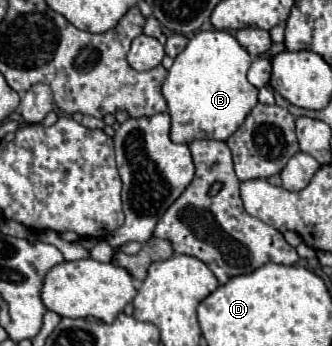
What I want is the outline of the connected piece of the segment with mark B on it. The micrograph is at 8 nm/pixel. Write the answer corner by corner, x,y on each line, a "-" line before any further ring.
199,31
187,47
175,57
163,83
163,97
171,115
171,141
191,143
193,139
227,141
241,121
257,105
257,89
247,81
251,55
237,43
229,31

